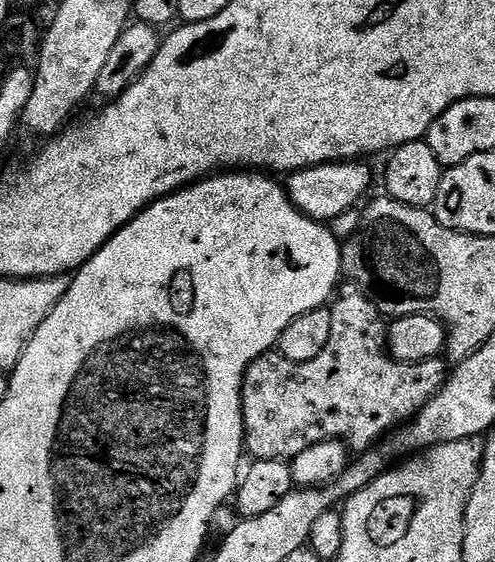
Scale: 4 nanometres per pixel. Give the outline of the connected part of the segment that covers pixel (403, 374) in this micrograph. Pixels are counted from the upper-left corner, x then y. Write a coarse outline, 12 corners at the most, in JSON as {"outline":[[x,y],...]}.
{"outline":[[355,283],[324,353],[267,353],[242,382],[245,450],[365,453],[446,384],[401,363]]}

